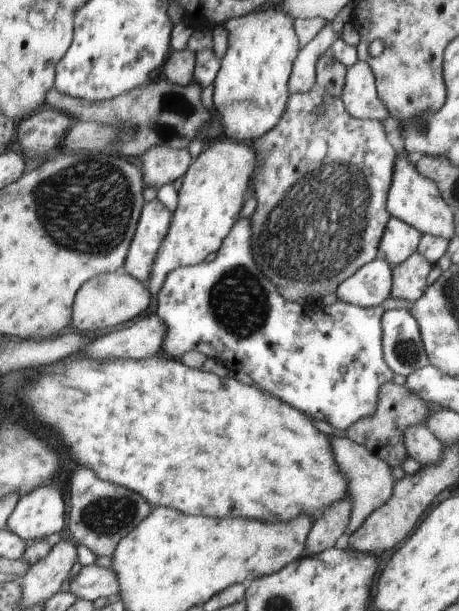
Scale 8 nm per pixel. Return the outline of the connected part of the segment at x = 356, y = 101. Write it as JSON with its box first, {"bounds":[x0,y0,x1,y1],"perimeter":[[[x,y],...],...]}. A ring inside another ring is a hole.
{"bounds":[340,61,388,119],"perimeter":[[[357,61],[346,70],[346,81],[340,99],[347,112],[356,119],[388,118],[387,107],[380,101],[376,78],[369,64]]]}

